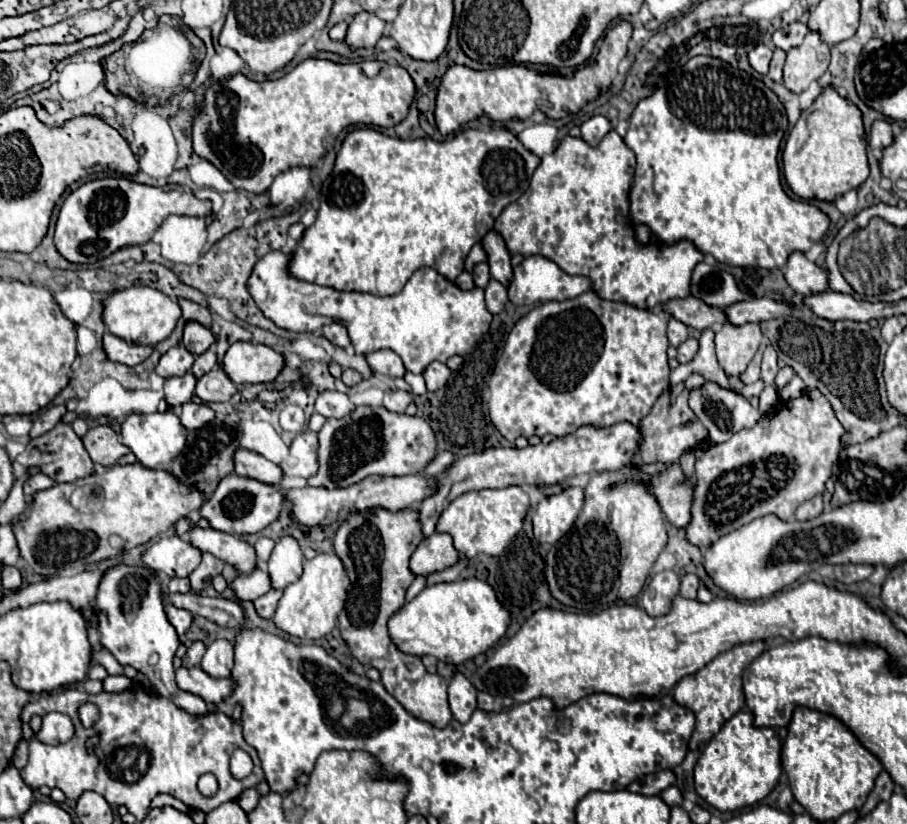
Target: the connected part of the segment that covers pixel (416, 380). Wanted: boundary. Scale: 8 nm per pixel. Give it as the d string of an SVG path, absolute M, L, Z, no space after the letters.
M407 372L407 374L405 374L405 382L411 386L413 394L425 394L425 392L427 392L423 376L417 376L417 374L411 374L411 372Z

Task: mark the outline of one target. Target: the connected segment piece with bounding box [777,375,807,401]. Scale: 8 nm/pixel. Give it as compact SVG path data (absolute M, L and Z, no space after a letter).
M795 375L793 379L781 390L777 390L777 393L783 401L788 401L791 399L798 398L807 390L804 382L799 378L799 376Z

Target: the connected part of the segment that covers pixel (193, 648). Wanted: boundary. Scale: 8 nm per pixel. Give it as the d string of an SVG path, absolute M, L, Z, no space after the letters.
M195 640L189 648L187 648L187 654L183 656L183 666L185 668L193 668L193 666L199 666L201 662L201 656L205 654L205 644Z

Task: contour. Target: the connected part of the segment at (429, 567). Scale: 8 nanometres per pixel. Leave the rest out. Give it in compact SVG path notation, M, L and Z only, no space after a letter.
M435 532L433 536L423 538L423 542L413 552L411 570L417 576L427 576L431 572L439 572L457 564L457 560L459 552L455 550L451 536Z

